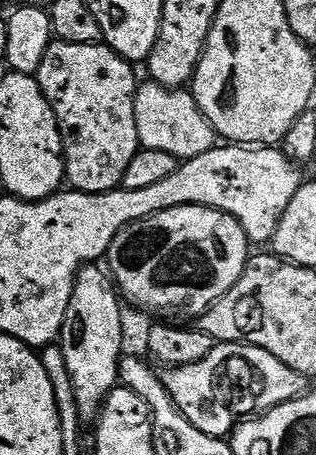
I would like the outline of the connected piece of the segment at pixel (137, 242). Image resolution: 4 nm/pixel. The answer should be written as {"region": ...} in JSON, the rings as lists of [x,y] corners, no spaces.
{"region":[[[182,206],[126,226],[107,249],[105,262],[126,301],[143,310],[180,310],[198,316],[241,280],[247,249],[247,233],[233,216],[208,206]]]}

